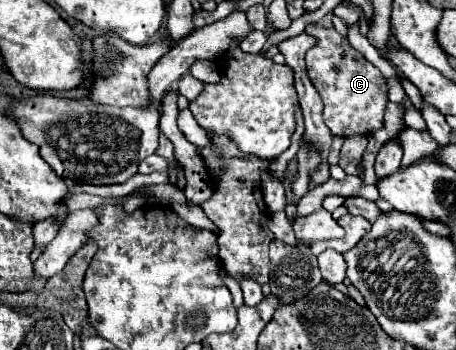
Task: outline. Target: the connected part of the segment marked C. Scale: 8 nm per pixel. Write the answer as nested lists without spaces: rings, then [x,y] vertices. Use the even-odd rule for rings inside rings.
[[[318,24],[306,26],[306,34],[318,42],[306,54],[308,78],[322,96],[326,126],[334,136],[370,136],[384,126],[384,110],[388,104],[388,84],[378,68],[374,68],[364,54],[354,50],[346,36],[340,36],[334,28],[322,28]]]

